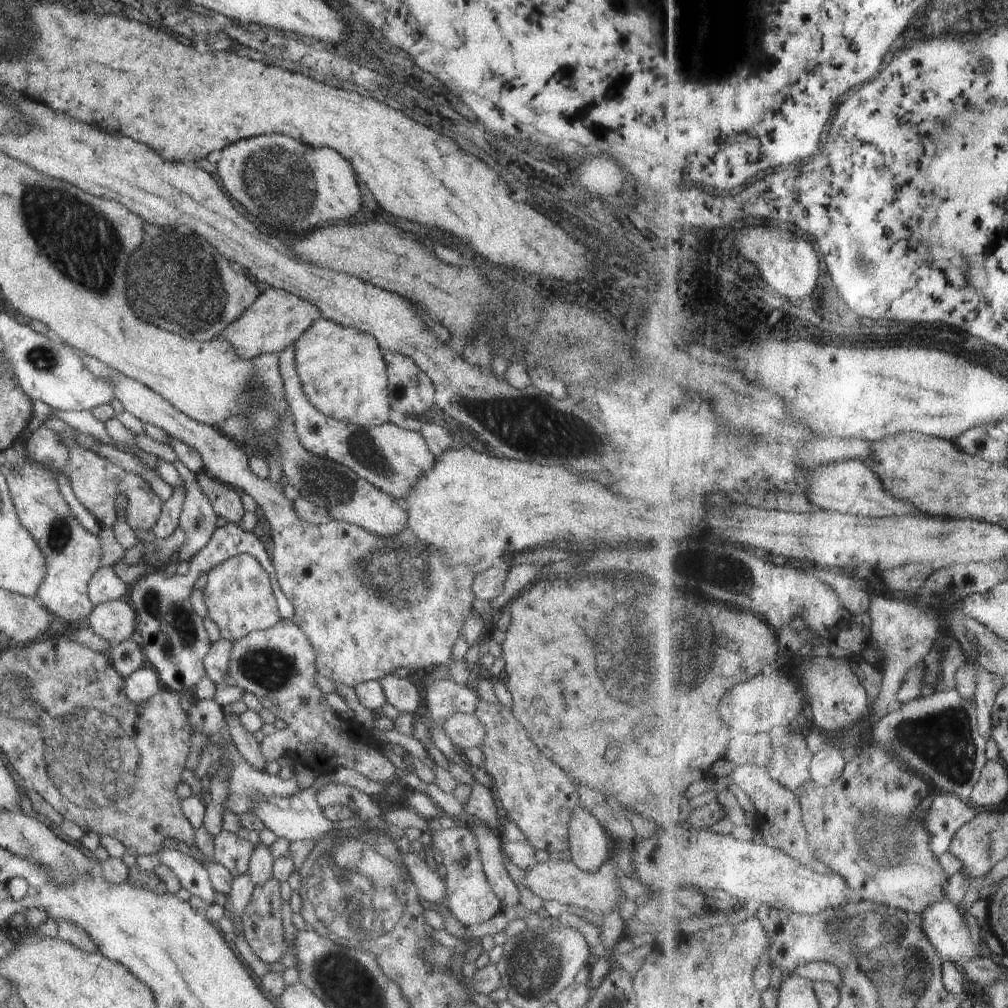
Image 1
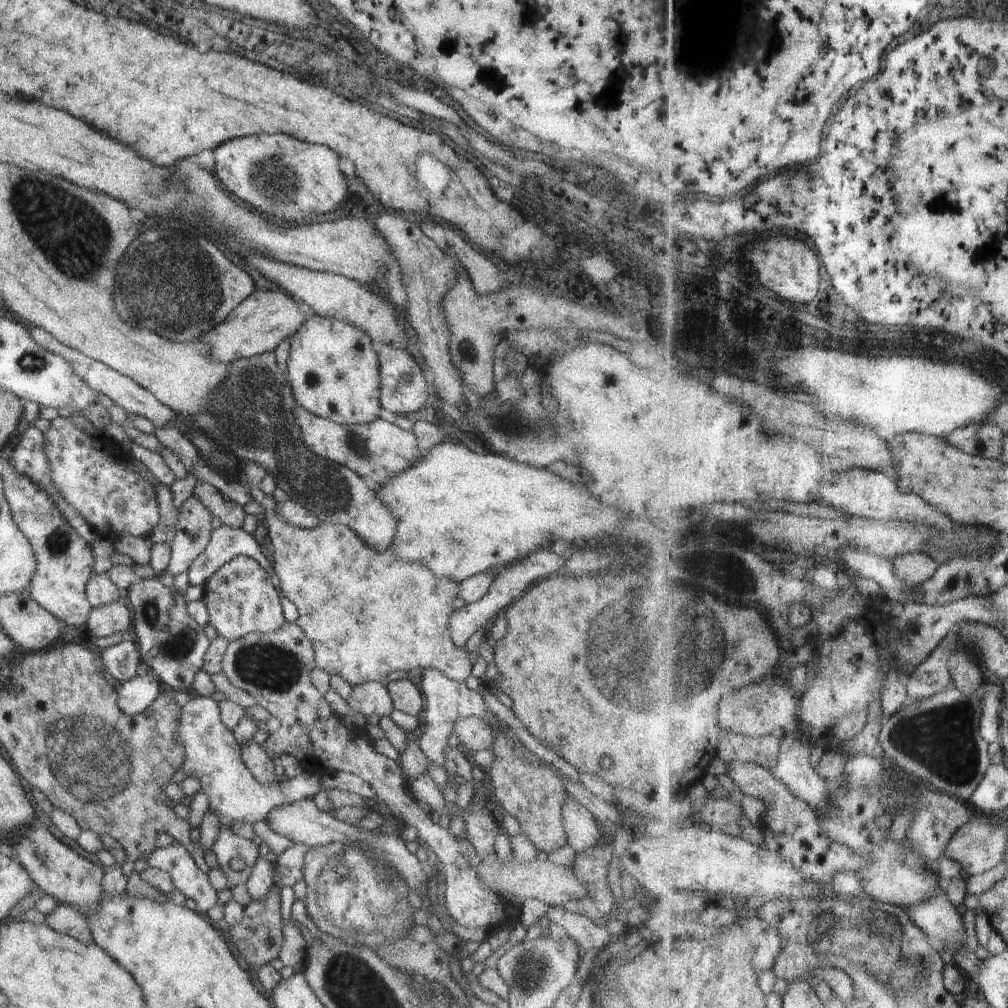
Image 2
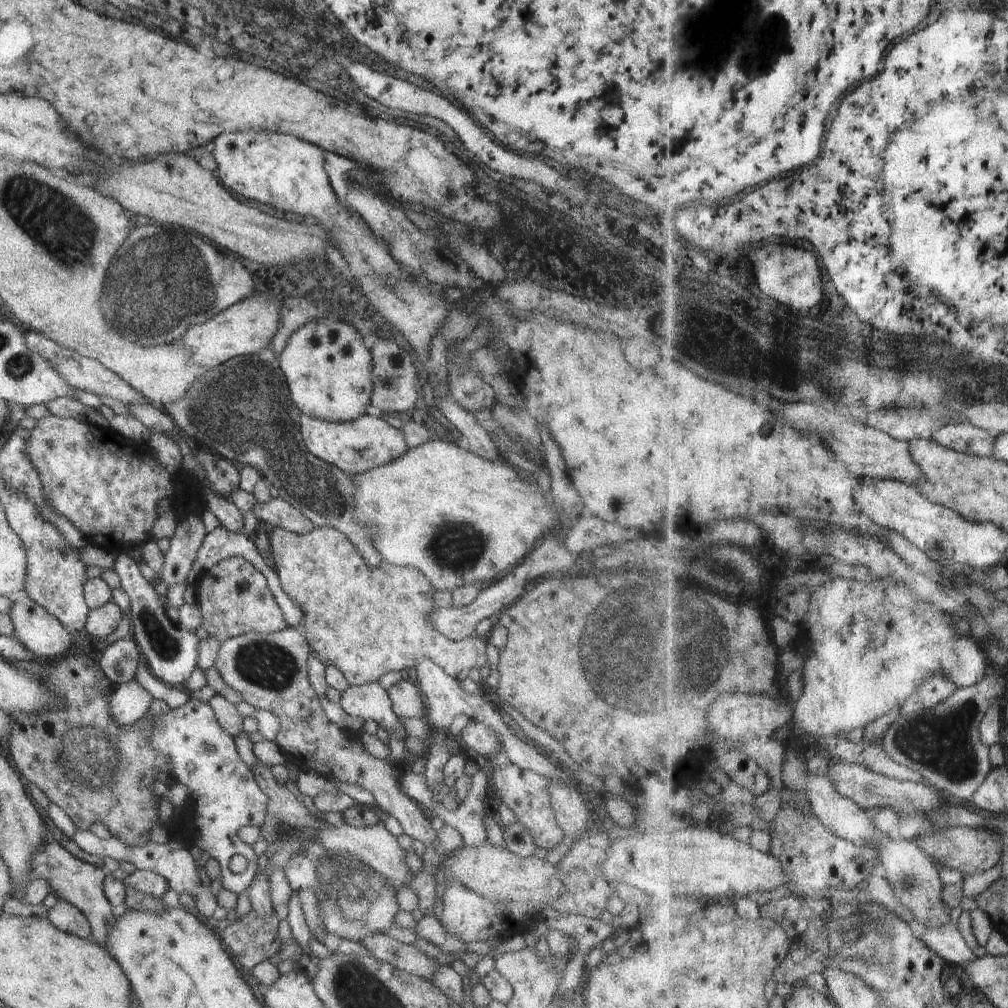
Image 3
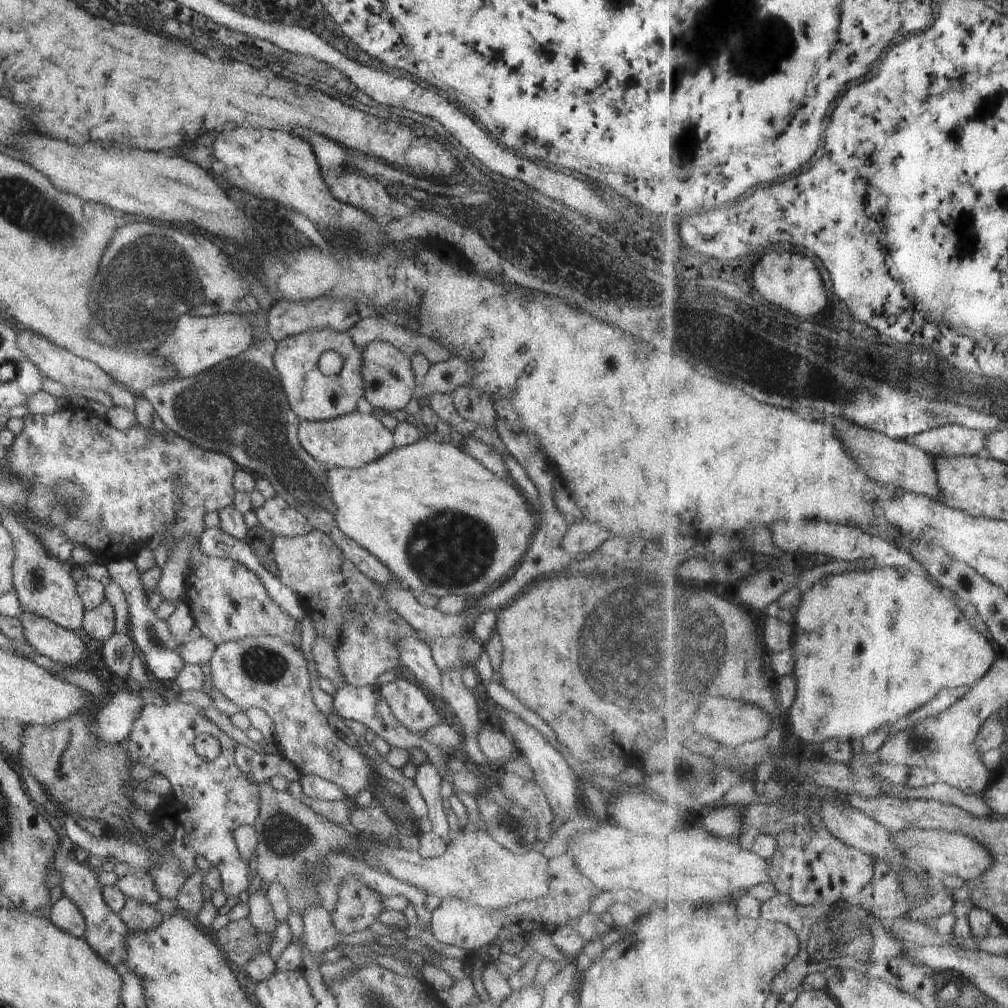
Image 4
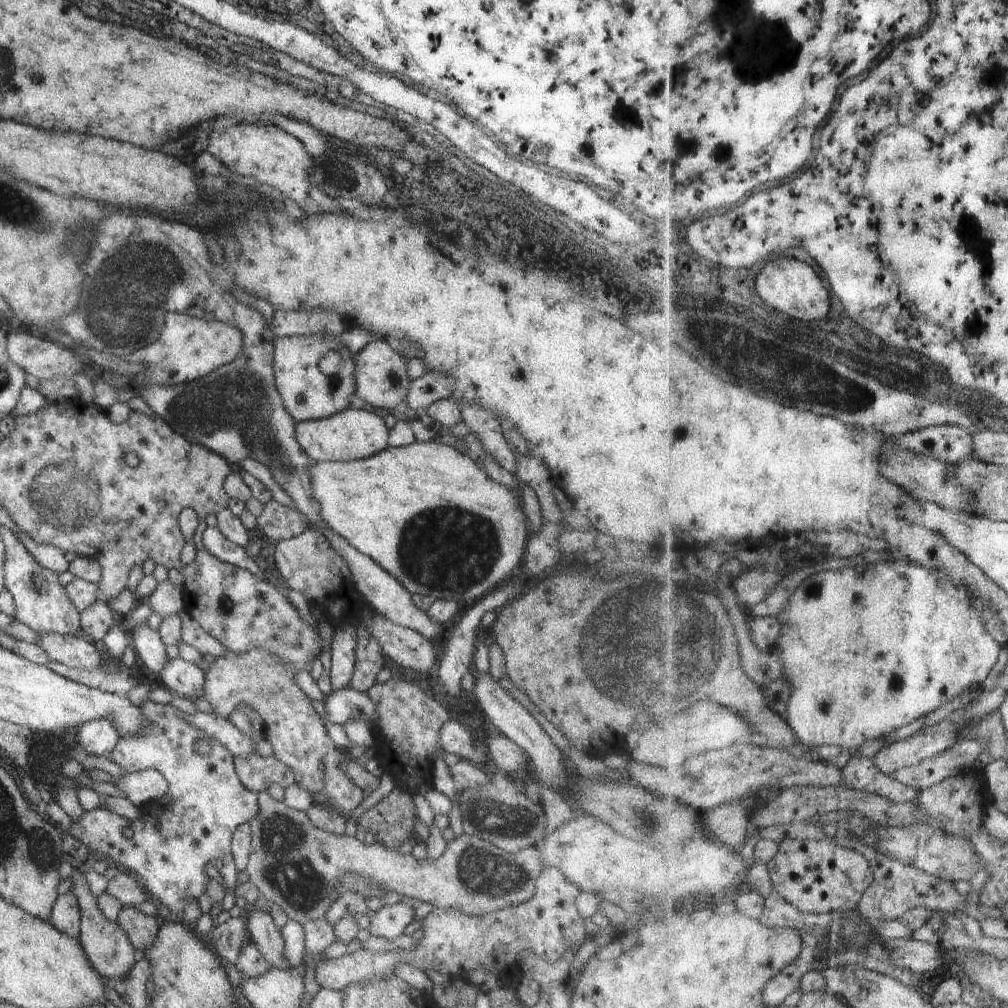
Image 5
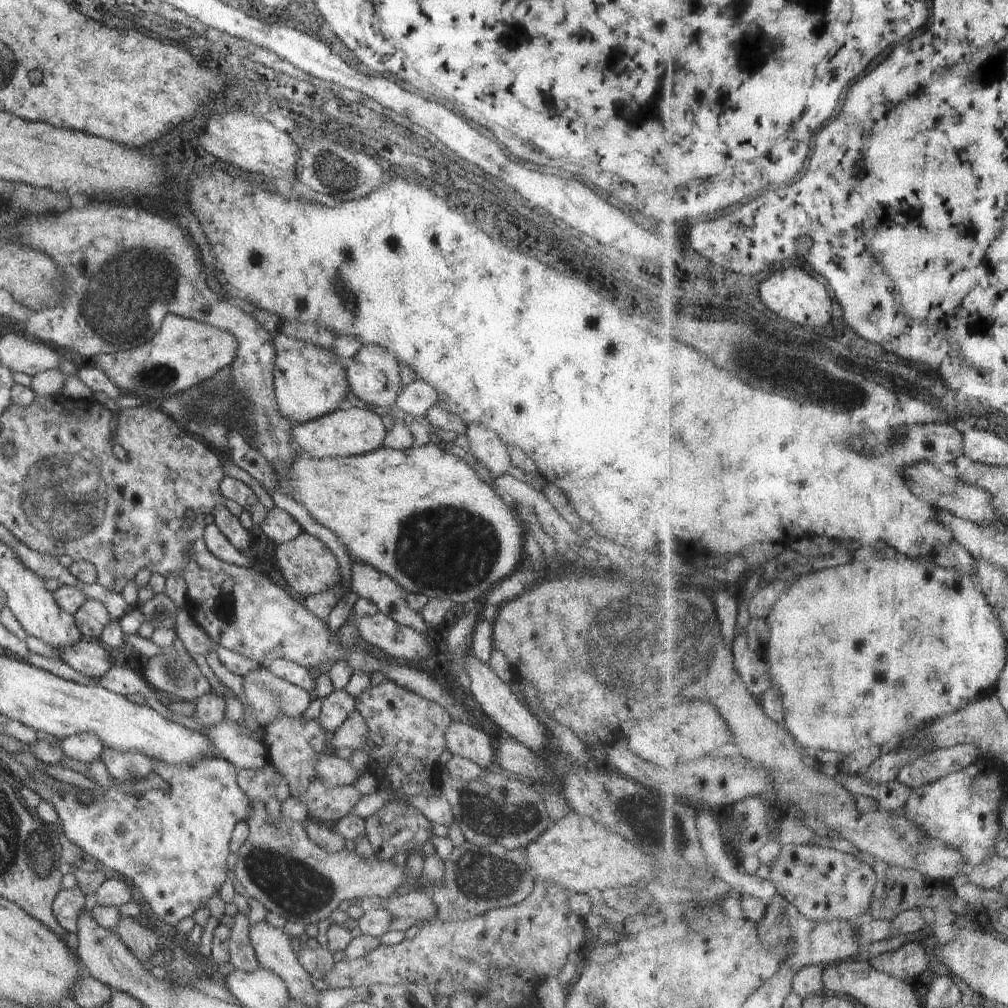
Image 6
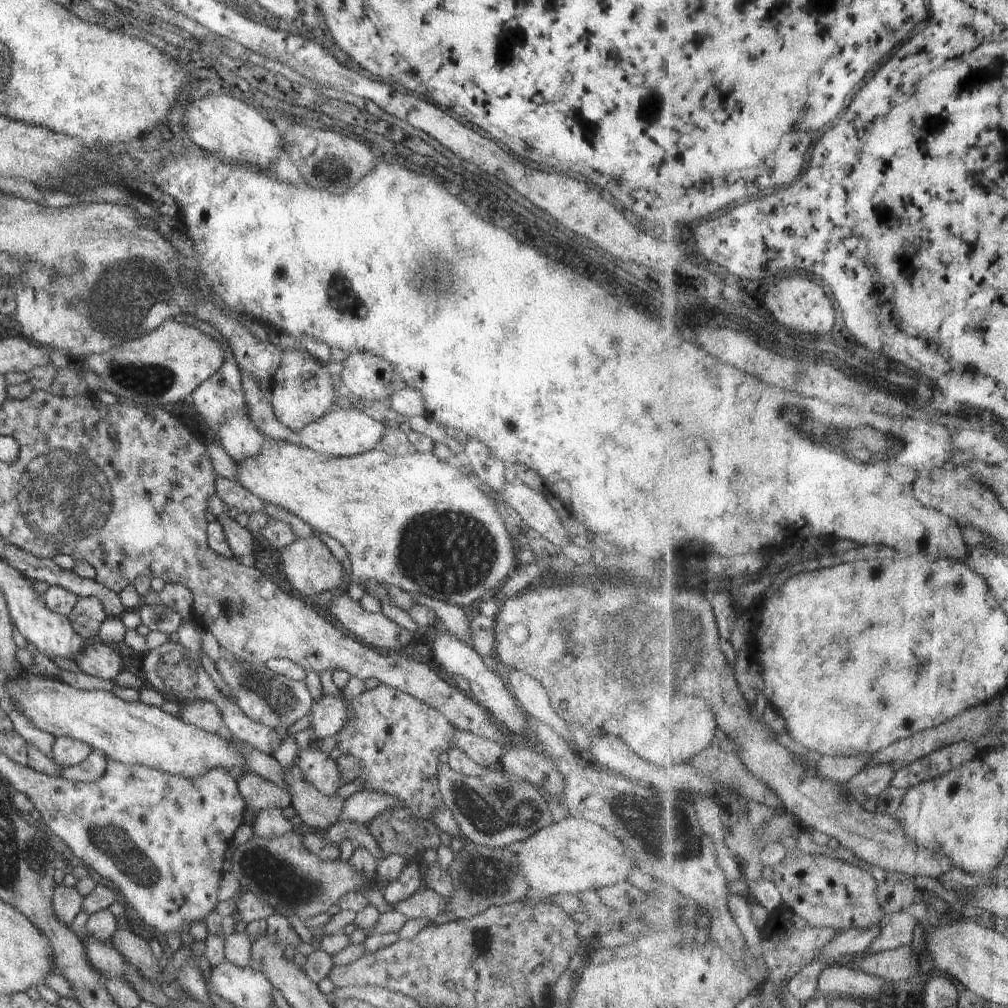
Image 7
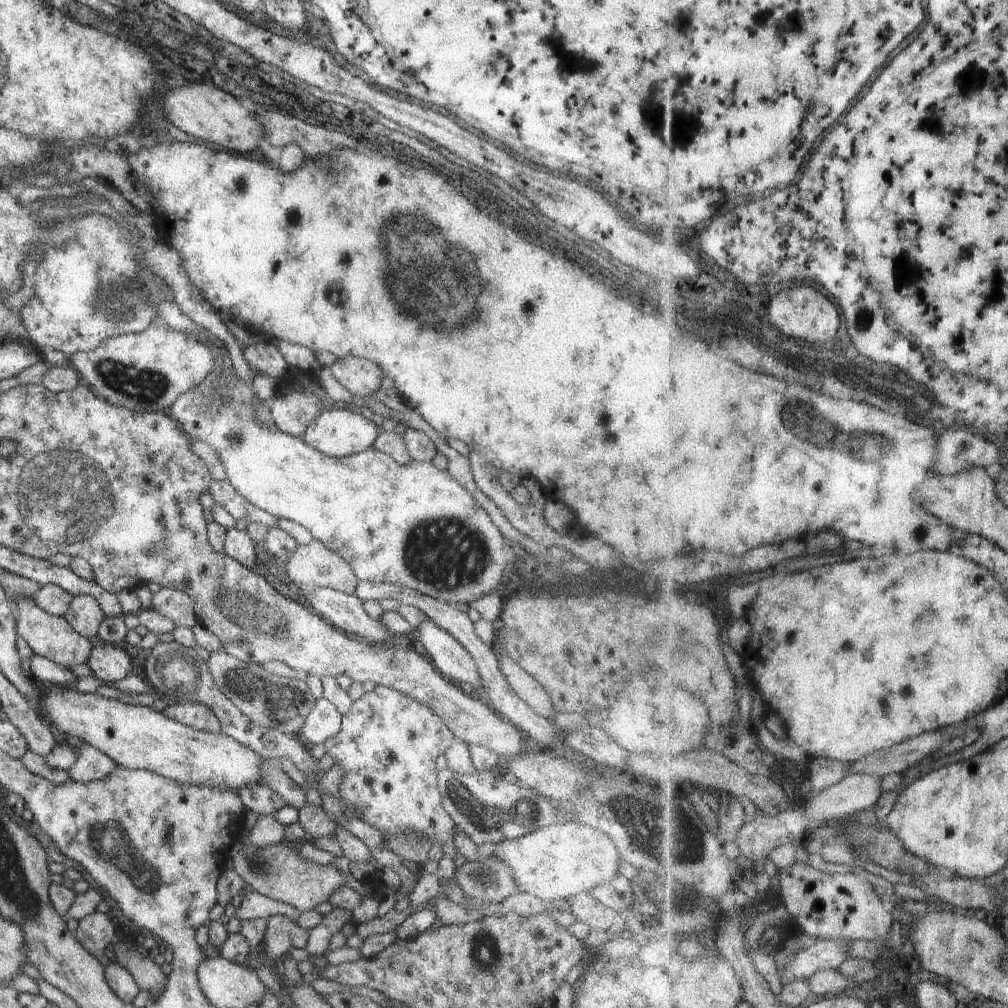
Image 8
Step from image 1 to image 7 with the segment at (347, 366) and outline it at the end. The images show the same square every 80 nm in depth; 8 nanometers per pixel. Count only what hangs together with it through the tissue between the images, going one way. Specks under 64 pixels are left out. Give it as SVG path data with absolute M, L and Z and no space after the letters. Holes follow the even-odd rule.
M283 351L278 368L273 372L268 396L273 415L281 422L282 428L293 431L318 420L322 415L335 409L337 398L332 378L326 364L314 358L308 351Z

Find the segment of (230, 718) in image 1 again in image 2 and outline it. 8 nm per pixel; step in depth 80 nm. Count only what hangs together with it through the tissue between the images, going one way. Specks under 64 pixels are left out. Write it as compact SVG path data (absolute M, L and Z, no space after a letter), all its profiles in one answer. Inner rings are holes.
M253 739L239 746L244 765L258 782L264 786L279 786L274 774L275 765L265 751Z

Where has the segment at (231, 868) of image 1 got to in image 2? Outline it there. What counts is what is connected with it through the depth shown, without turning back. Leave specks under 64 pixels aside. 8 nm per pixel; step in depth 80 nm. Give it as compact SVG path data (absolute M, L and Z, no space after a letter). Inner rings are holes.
M192 694L191 700L181 708L176 742L182 746L184 762L182 772L186 778L195 777L201 784L201 789L209 800L208 812L214 812L220 820L220 832L214 840L213 850L218 858L218 864L226 864L226 878L229 888L245 884L252 874L252 868L258 860L258 847L249 840L236 836L232 827L238 822L254 824L258 821L266 821L270 810L292 802L300 802L304 798L313 800L314 796L322 790L320 778L306 772L294 778L285 777L279 786L264 786L250 774L244 765L239 744L233 736L233 732L226 730L220 722L218 703L211 697L202 697ZM242 858L246 866L242 870L231 870L230 860Z

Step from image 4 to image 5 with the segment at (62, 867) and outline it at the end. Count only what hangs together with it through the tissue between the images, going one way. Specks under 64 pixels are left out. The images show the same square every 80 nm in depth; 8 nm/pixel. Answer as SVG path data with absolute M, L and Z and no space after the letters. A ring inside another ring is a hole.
M74 869L71 876L72 887L70 890L74 892L74 896L78 898L78 905L81 915L80 920L80 936L78 936L78 944L82 946L82 952L86 954L90 966L96 969L100 976L106 978L107 983L118 982L120 978L126 978L133 968L134 961L139 957L136 954L132 944L128 942L126 934L118 928L117 922L106 920L106 916L100 912L96 898L90 894L88 884L85 881L81 871Z

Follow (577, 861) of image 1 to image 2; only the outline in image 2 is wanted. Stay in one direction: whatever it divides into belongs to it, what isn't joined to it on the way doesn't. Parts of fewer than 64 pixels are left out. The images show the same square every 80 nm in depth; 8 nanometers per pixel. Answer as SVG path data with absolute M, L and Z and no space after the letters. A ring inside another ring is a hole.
M570 795L568 802L562 806L562 826L567 843L576 854L590 852L598 844L598 840L606 834L593 815Z

